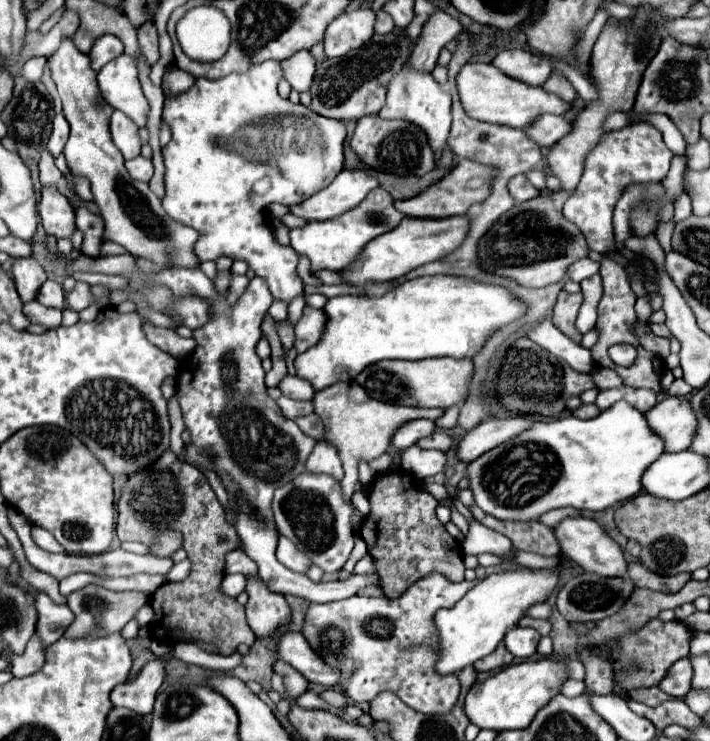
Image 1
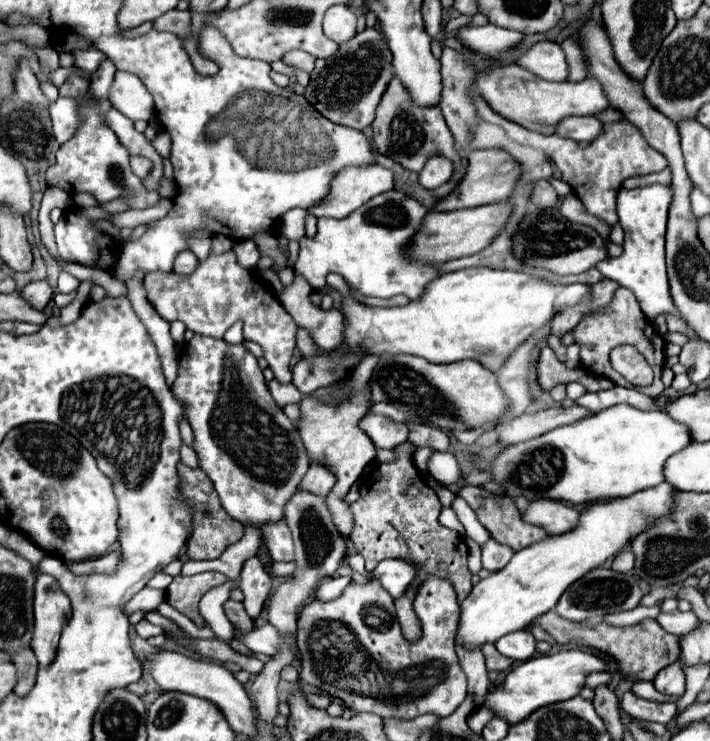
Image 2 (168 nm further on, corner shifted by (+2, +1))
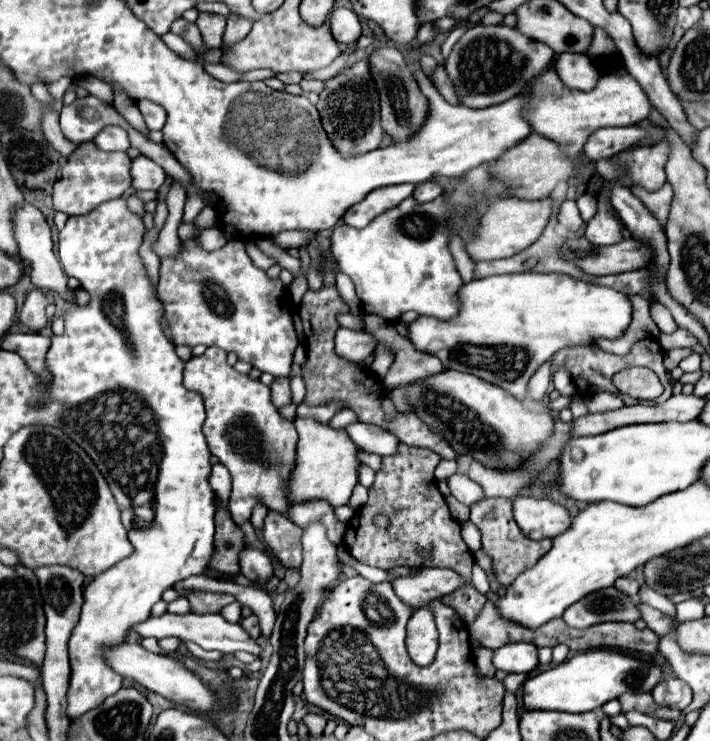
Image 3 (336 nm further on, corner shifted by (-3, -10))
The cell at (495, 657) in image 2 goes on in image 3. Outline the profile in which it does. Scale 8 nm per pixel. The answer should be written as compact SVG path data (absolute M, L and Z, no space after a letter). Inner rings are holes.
M479 646L479 648L475 650L475 666L477 666L477 670L479 670L483 676L495 676L495 668L493 668L491 658L493 658L493 650L483 648L483 646Z

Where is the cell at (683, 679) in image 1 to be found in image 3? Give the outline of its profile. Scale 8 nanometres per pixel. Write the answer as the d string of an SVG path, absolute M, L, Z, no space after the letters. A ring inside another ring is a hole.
M667 678L659 682L651 694L653 694L653 700L665 708L685 710L691 702L691 688L677 678Z

